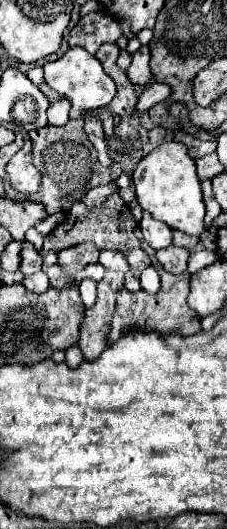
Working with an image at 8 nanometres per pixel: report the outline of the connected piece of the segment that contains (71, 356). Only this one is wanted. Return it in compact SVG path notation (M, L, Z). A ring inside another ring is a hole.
M77 344L67 349L65 362L70 368L76 368L82 361L84 356Z

